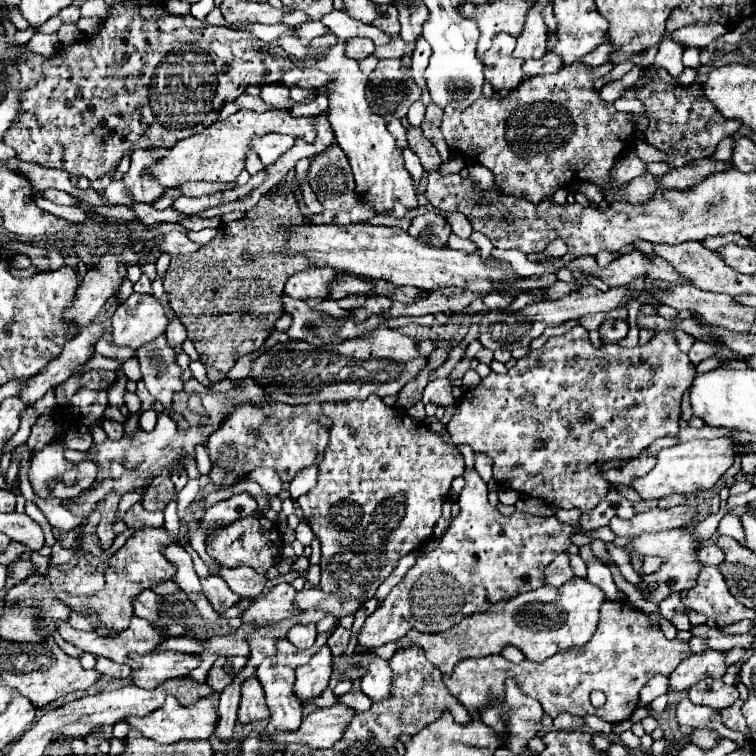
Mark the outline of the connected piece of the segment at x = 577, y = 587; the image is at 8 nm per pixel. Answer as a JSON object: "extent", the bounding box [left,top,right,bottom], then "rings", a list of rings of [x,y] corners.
{"extent":[398,578,604,676],"rings":[[[572,578],[560,588],[542,586],[538,590],[518,594],[514,600],[494,604],[484,614],[472,614],[460,624],[450,628],[450,632],[418,632],[410,630],[398,640],[400,648],[418,646],[426,652],[426,658],[446,676],[454,670],[458,660],[482,658],[490,654],[500,654],[506,646],[516,646],[528,660],[544,662],[562,648],[584,646],[590,642],[598,624],[598,610],[604,602],[604,592],[582,578]]]}

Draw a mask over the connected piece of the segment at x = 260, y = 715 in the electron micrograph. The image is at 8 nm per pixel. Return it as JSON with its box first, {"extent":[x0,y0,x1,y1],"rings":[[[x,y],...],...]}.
{"extent":[237,678,268,724],"rings":[[[250,678],[242,684],[242,700],[238,708],[237,719],[240,724],[250,724],[256,720],[264,720],[268,716],[268,708],[264,704],[264,692],[258,678]]]}

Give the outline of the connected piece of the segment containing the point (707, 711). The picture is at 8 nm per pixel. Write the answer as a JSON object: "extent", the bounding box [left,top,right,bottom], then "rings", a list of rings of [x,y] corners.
{"extent":[676,698,746,748],"rings":[[[688,698],[682,700],[678,704],[676,710],[678,722],[680,726],[690,726],[690,728],[714,728],[721,737],[730,738],[734,740],[739,748],[746,743],[746,738],[740,732],[736,732],[726,728],[720,719],[720,714],[708,706],[696,706],[692,704]]]}

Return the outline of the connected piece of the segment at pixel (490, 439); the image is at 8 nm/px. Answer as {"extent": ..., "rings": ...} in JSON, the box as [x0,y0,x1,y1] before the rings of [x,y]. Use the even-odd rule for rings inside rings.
{"extent":[446,326,696,512],"rings":[[[576,326],[570,332],[562,334],[562,336],[548,338],[548,342],[542,348],[532,350],[528,356],[520,358],[516,362],[516,366],[508,370],[508,374],[502,376],[502,374],[490,372],[480,382],[480,386],[472,388],[472,390],[466,390],[464,396],[458,400],[456,412],[454,412],[454,416],[452,416],[452,420],[448,422],[446,428],[448,428],[448,432],[450,432],[450,436],[452,436],[456,446],[470,444],[474,452],[482,452],[482,454],[486,454],[486,456],[490,456],[494,460],[494,480],[496,480],[498,486],[516,490],[516,492],[526,494],[526,496],[540,498],[540,500],[544,500],[548,504],[556,504],[558,508],[578,508],[582,512],[588,512],[588,510],[596,508],[596,504],[602,502],[604,496],[610,490],[610,484],[608,484],[608,480],[604,478],[604,472],[602,472],[602,466],[608,460],[638,458],[640,452],[646,450],[656,438],[660,438],[660,436],[678,436],[680,400],[682,400],[682,394],[690,388],[694,376],[696,376],[696,368],[688,360],[688,354],[680,352],[674,334],[670,334],[666,330],[658,332],[650,342],[646,342],[642,346],[622,348],[620,344],[608,344],[608,346],[602,346],[602,348],[594,348],[590,344],[590,340],[588,340],[588,330],[582,328],[582,326]]]}

